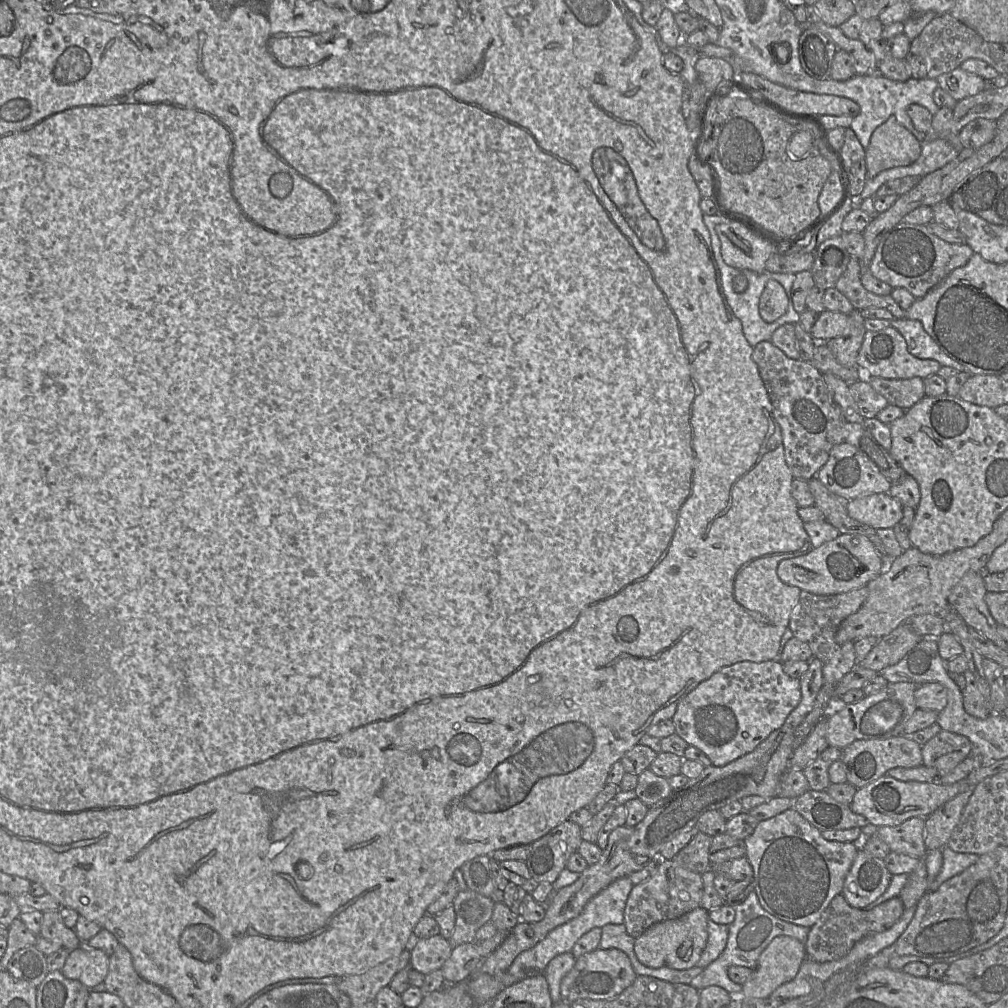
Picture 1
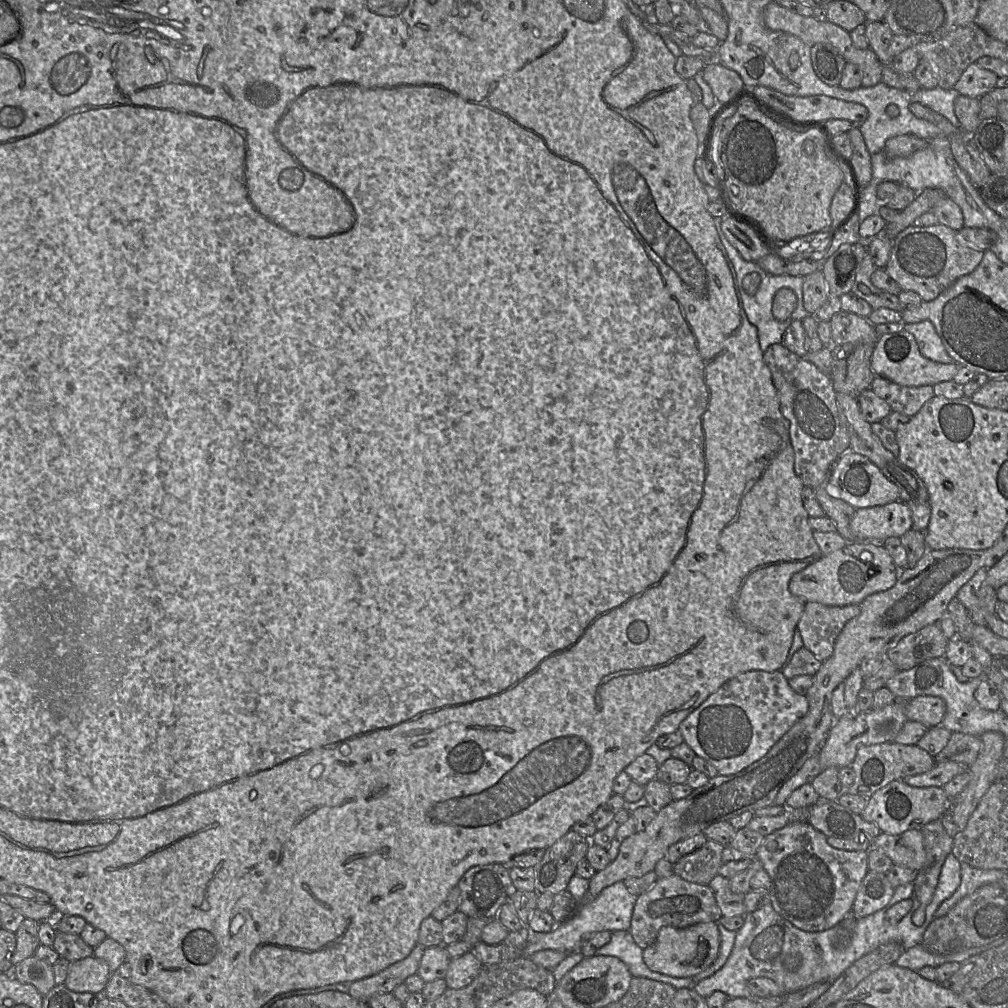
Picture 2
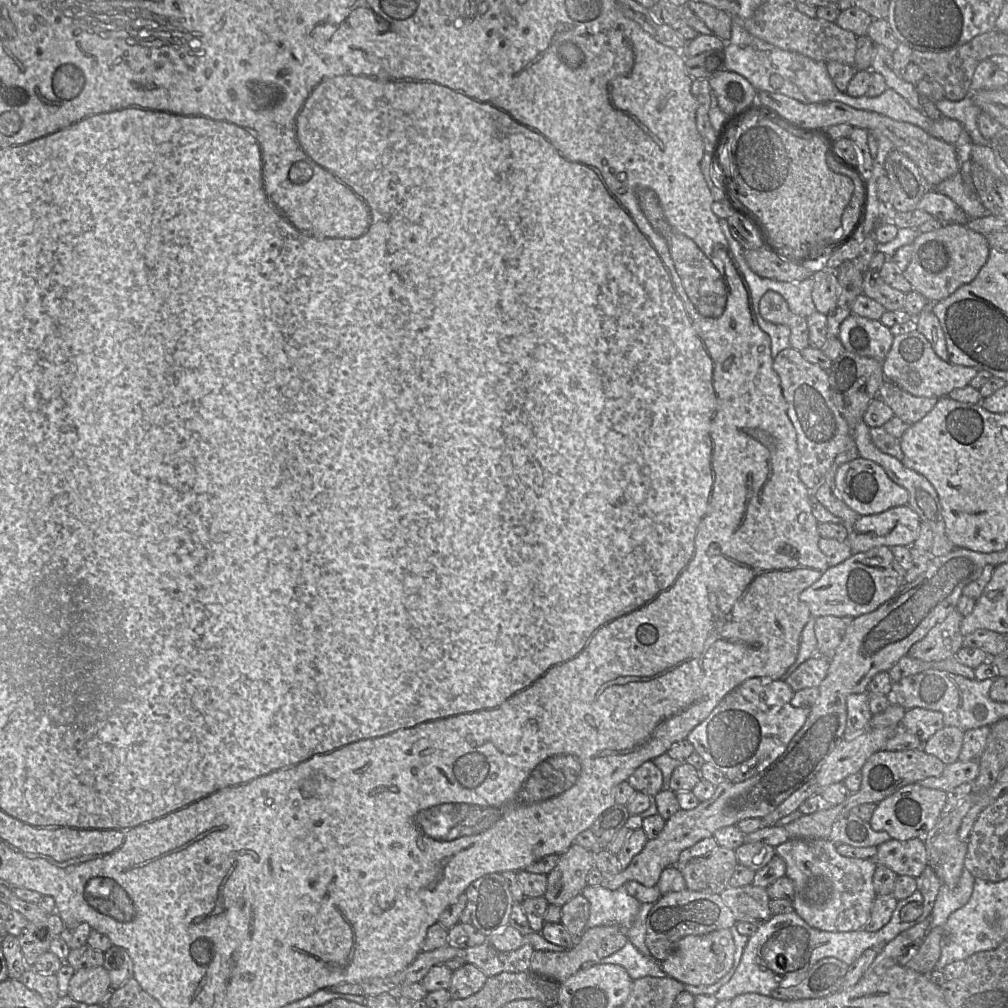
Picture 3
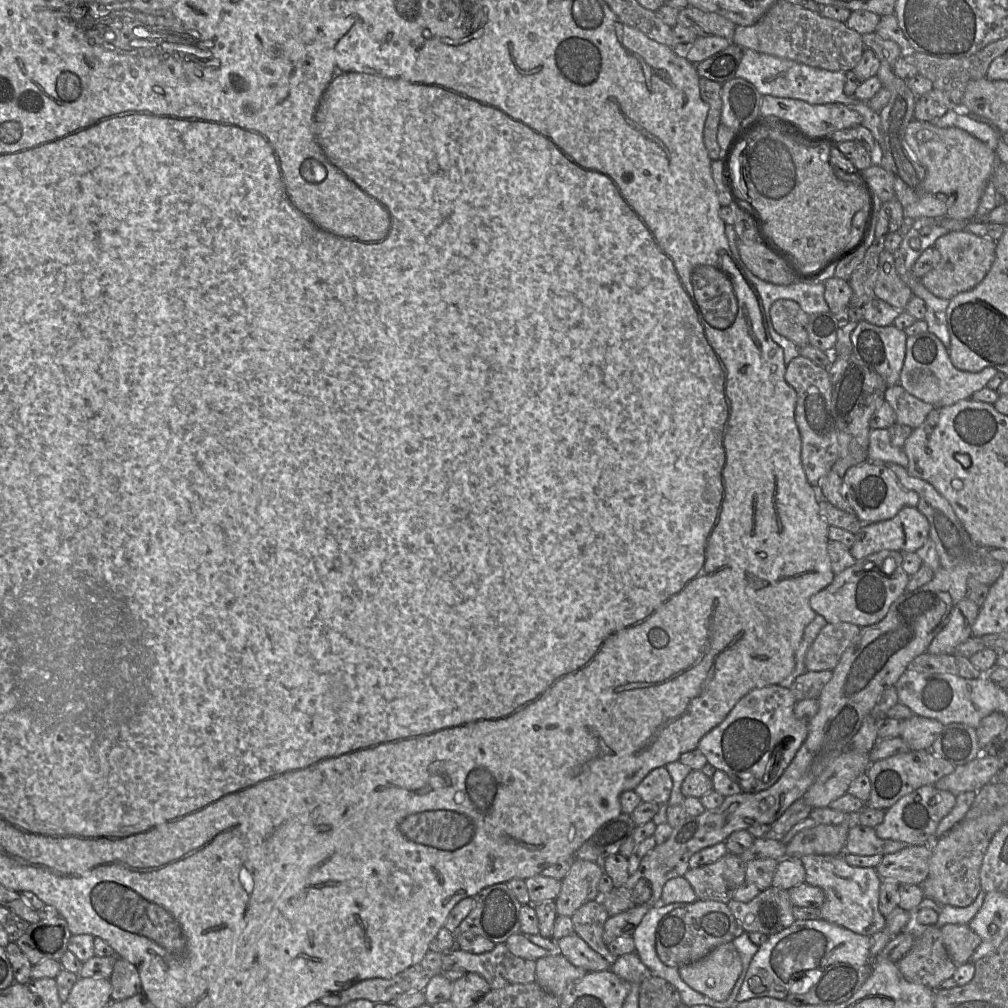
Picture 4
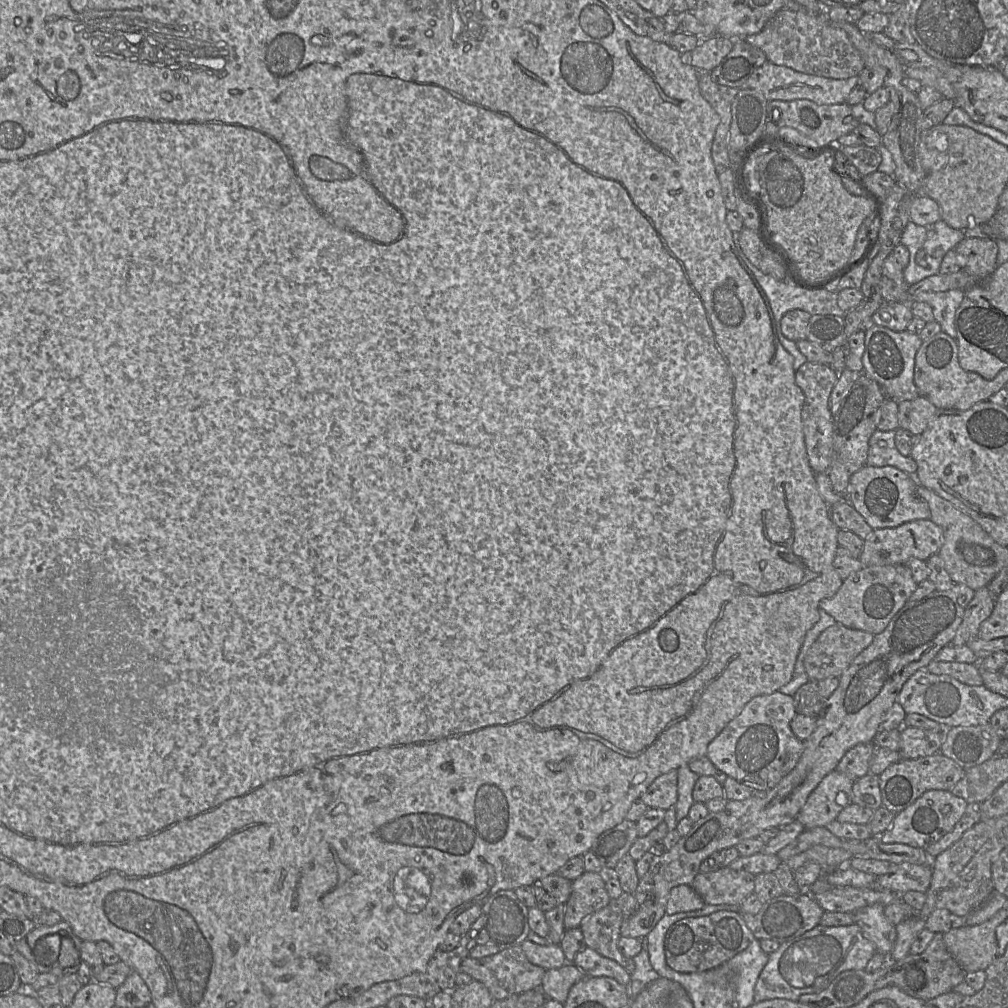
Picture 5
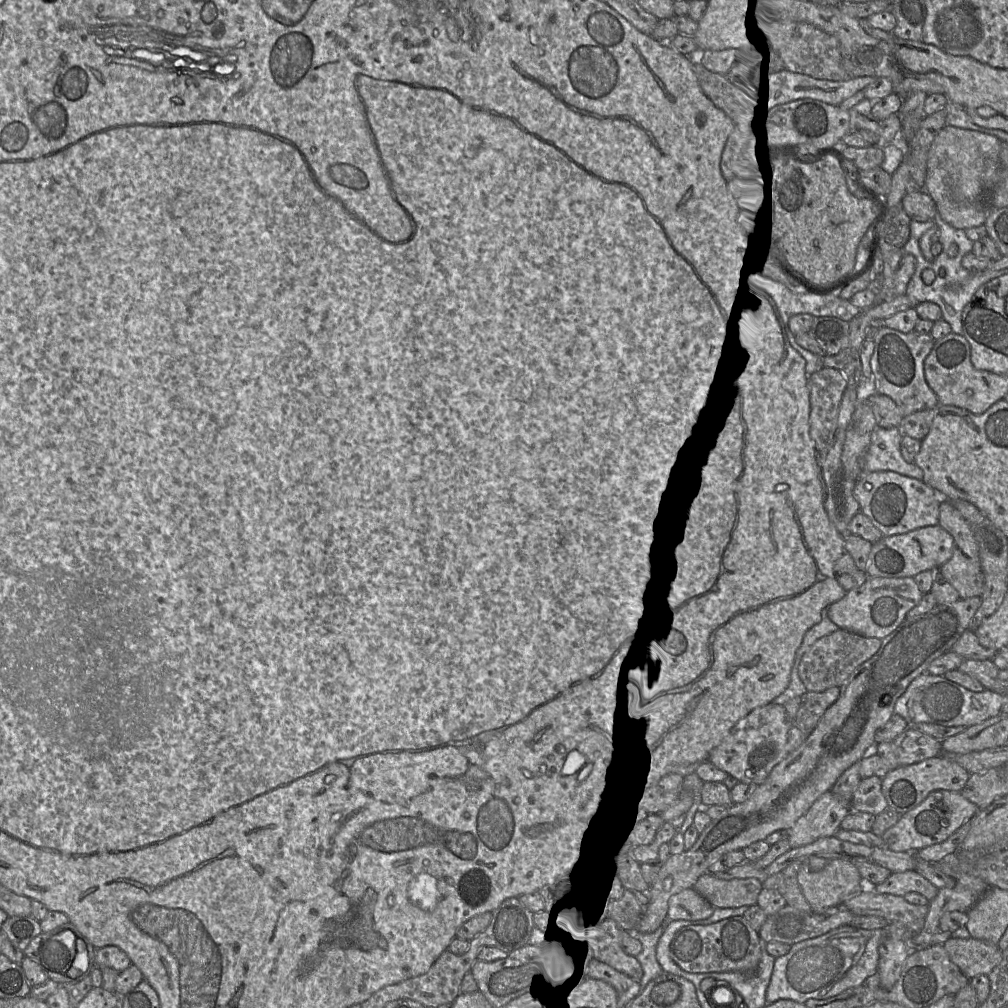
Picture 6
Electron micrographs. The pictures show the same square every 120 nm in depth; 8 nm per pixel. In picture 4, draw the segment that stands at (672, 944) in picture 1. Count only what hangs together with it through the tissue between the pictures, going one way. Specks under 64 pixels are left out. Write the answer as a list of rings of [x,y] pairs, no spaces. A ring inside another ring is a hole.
[[[728,942],[678,970],[683,981],[692,989],[716,1001],[725,1001],[742,972],[742,963],[734,943]]]

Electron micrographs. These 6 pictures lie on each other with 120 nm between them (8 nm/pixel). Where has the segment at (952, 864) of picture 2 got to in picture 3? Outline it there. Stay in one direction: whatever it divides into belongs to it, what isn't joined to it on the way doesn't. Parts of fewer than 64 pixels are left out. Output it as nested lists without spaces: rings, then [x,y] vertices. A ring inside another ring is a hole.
[[[964,868],[956,888],[941,885],[931,915],[930,929],[942,928],[949,916],[969,901],[974,881],[972,874]]]

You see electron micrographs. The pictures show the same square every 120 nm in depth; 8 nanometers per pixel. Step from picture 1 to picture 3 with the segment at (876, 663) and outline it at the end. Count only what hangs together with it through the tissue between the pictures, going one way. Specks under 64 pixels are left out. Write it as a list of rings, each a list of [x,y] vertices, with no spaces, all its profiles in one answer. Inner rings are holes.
[[[954,609],[943,621],[936,624],[924,638],[911,646],[907,655],[923,661],[941,661],[955,656],[963,647],[960,631],[964,616]]]

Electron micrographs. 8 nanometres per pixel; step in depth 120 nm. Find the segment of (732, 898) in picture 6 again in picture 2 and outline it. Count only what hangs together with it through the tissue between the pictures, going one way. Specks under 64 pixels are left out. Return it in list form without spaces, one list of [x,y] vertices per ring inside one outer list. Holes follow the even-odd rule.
[[[707,840],[701,848],[683,856],[673,864],[673,872],[686,881],[709,885],[719,874],[723,848],[722,844]]]

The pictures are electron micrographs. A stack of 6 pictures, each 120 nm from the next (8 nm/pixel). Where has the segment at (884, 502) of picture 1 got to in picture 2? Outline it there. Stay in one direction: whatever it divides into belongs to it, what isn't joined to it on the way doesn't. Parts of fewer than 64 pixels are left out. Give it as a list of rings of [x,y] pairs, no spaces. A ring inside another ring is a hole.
[[[902,501],[882,506],[858,508],[850,521],[856,542],[882,543],[889,537],[901,537],[912,529],[911,510]]]

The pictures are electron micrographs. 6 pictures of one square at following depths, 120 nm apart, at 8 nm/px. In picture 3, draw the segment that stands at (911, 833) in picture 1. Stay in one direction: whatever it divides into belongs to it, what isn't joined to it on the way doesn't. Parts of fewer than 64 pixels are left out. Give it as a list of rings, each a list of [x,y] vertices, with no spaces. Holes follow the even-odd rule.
[[[923,839],[888,840],[877,847],[876,863],[886,866],[898,876],[918,878],[928,865]]]

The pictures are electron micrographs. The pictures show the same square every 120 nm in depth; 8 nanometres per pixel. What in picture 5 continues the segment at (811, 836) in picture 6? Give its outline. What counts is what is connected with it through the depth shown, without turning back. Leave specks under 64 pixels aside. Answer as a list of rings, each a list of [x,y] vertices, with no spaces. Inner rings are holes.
[[[833,770],[811,792],[797,819],[805,829],[826,827],[839,813],[853,803],[854,780]]]

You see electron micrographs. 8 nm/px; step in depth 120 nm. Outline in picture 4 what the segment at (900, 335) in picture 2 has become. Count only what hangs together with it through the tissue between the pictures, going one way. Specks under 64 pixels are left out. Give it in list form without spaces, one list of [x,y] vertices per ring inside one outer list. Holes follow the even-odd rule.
[[[930,332],[908,336],[906,353],[900,373],[899,384],[911,395],[931,404],[934,408],[951,406],[985,388],[999,371],[987,367],[980,372],[960,371],[950,360],[949,351],[938,337]]]

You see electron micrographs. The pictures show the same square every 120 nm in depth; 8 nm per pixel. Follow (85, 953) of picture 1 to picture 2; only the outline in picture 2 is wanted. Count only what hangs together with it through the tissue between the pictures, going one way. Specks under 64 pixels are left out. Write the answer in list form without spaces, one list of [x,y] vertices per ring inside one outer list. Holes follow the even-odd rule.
[[[93,955],[71,962],[64,984],[74,992],[103,995],[110,976],[108,964]]]

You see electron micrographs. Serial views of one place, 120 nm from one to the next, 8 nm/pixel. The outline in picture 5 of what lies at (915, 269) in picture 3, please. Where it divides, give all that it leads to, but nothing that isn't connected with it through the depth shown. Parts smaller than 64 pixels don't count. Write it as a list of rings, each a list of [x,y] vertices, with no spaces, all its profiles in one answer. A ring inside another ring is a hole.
[[[965,238],[953,249],[966,258],[961,270],[972,276],[972,286],[986,280],[997,267],[998,245],[991,238]]]

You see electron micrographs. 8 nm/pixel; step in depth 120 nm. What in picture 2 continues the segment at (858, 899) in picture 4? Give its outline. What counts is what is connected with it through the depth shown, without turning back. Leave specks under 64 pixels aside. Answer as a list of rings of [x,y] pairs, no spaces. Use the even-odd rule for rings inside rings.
[[[808,822],[786,825],[764,837],[755,858],[769,875],[768,896],[773,909],[798,929],[820,932],[838,925],[853,909],[860,884],[868,872],[868,852],[846,851],[830,846],[827,836]]]

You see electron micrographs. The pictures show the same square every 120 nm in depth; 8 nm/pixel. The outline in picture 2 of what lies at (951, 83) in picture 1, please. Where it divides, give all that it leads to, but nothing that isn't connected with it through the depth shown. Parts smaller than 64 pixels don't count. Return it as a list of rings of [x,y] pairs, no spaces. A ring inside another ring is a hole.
[[[972,63],[965,69],[954,89],[962,96],[980,98],[996,87],[998,78],[994,72]]]

